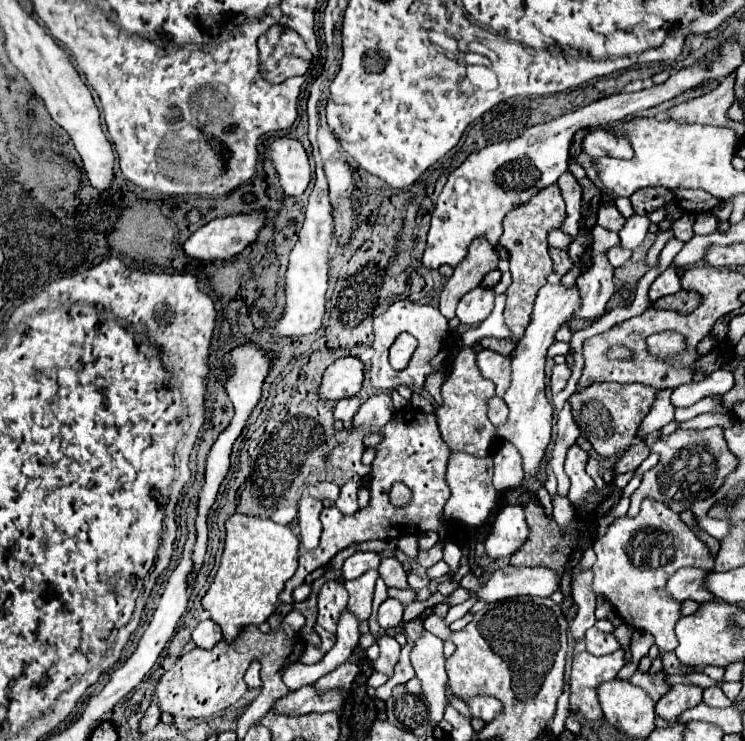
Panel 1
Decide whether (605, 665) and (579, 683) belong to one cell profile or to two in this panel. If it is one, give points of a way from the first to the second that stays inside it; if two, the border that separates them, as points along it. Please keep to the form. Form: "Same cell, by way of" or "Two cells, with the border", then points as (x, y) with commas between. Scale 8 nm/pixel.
Same cell, by way of (590, 673)

